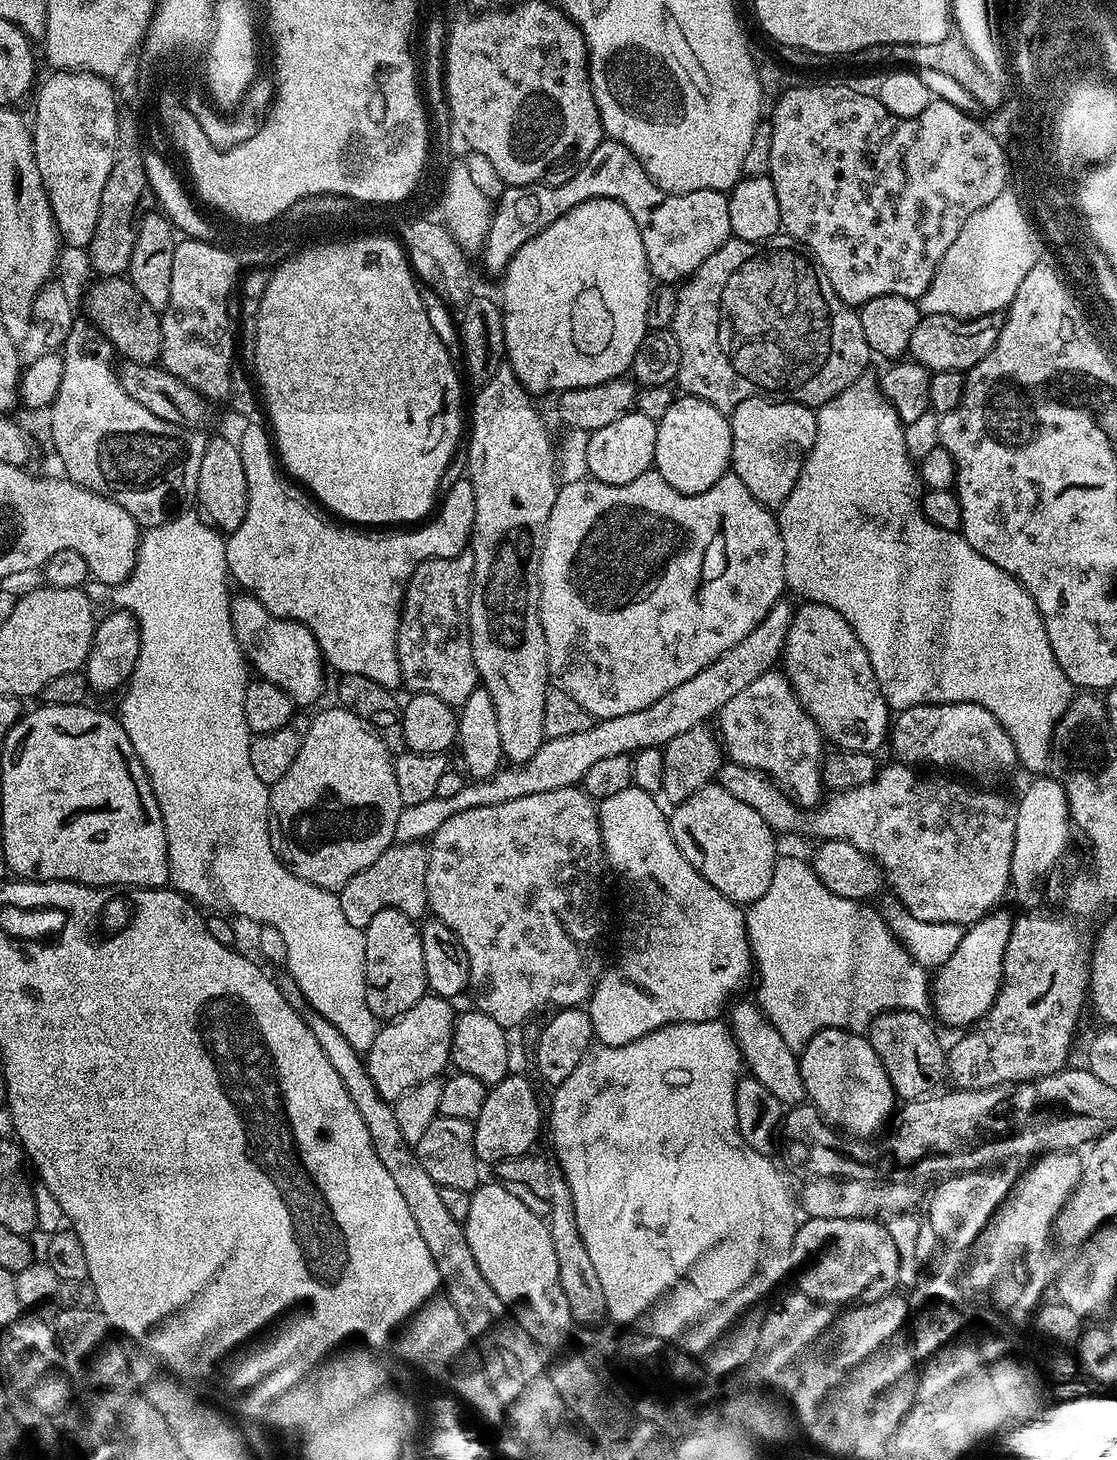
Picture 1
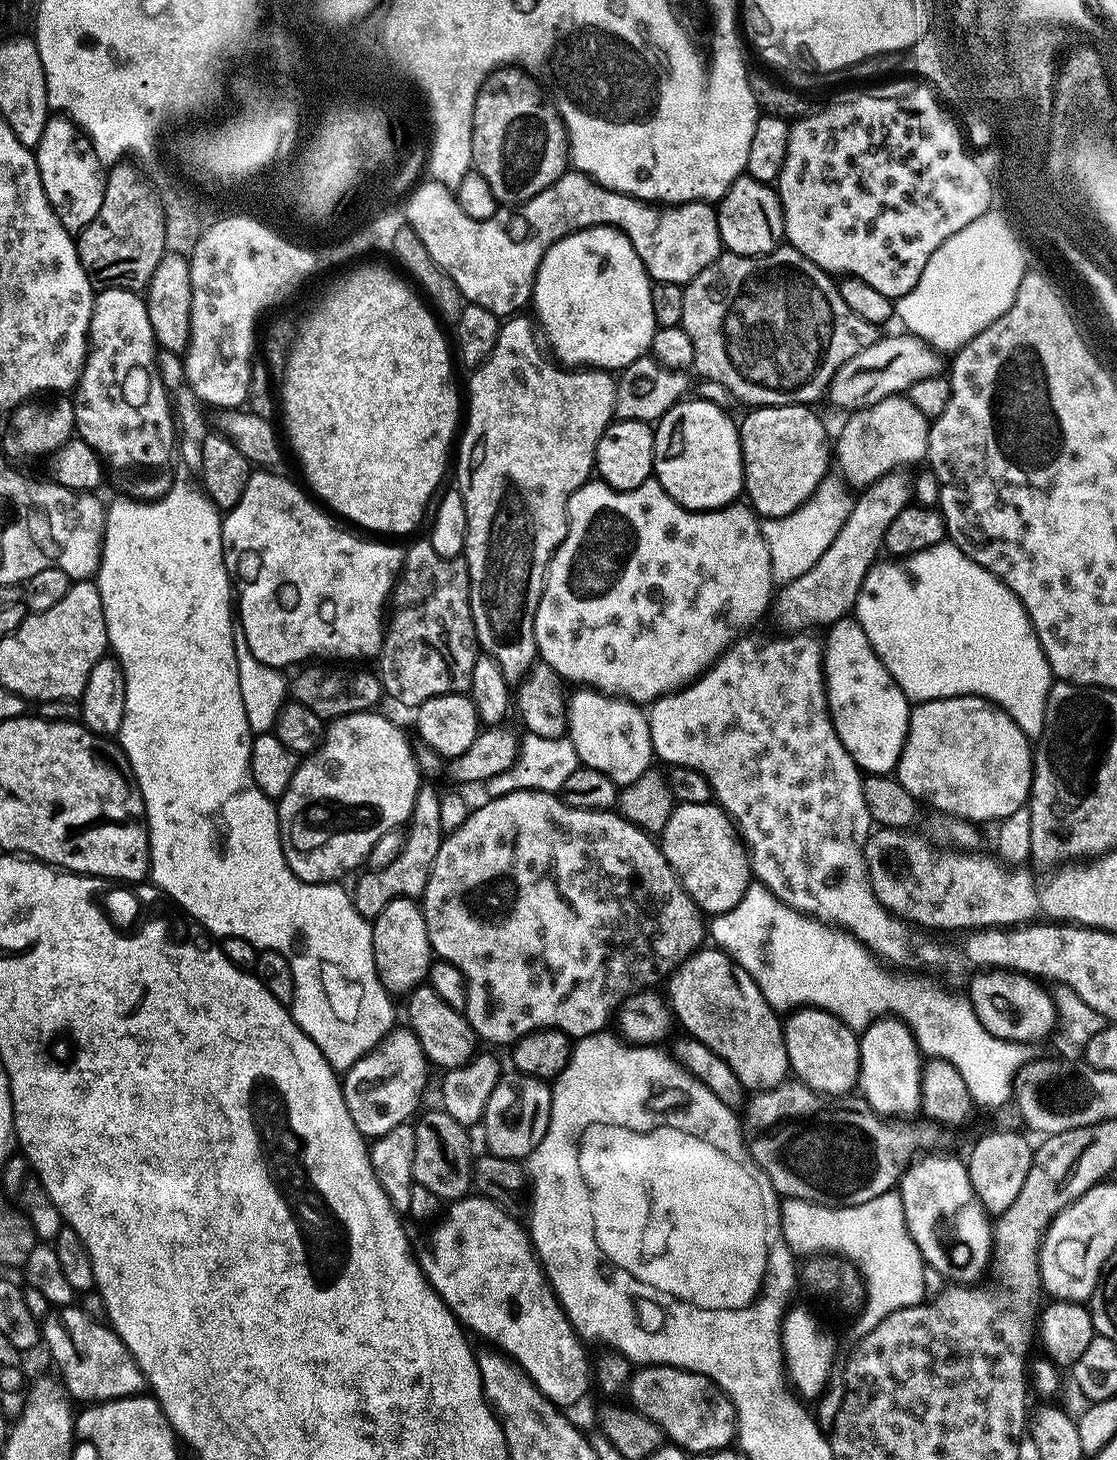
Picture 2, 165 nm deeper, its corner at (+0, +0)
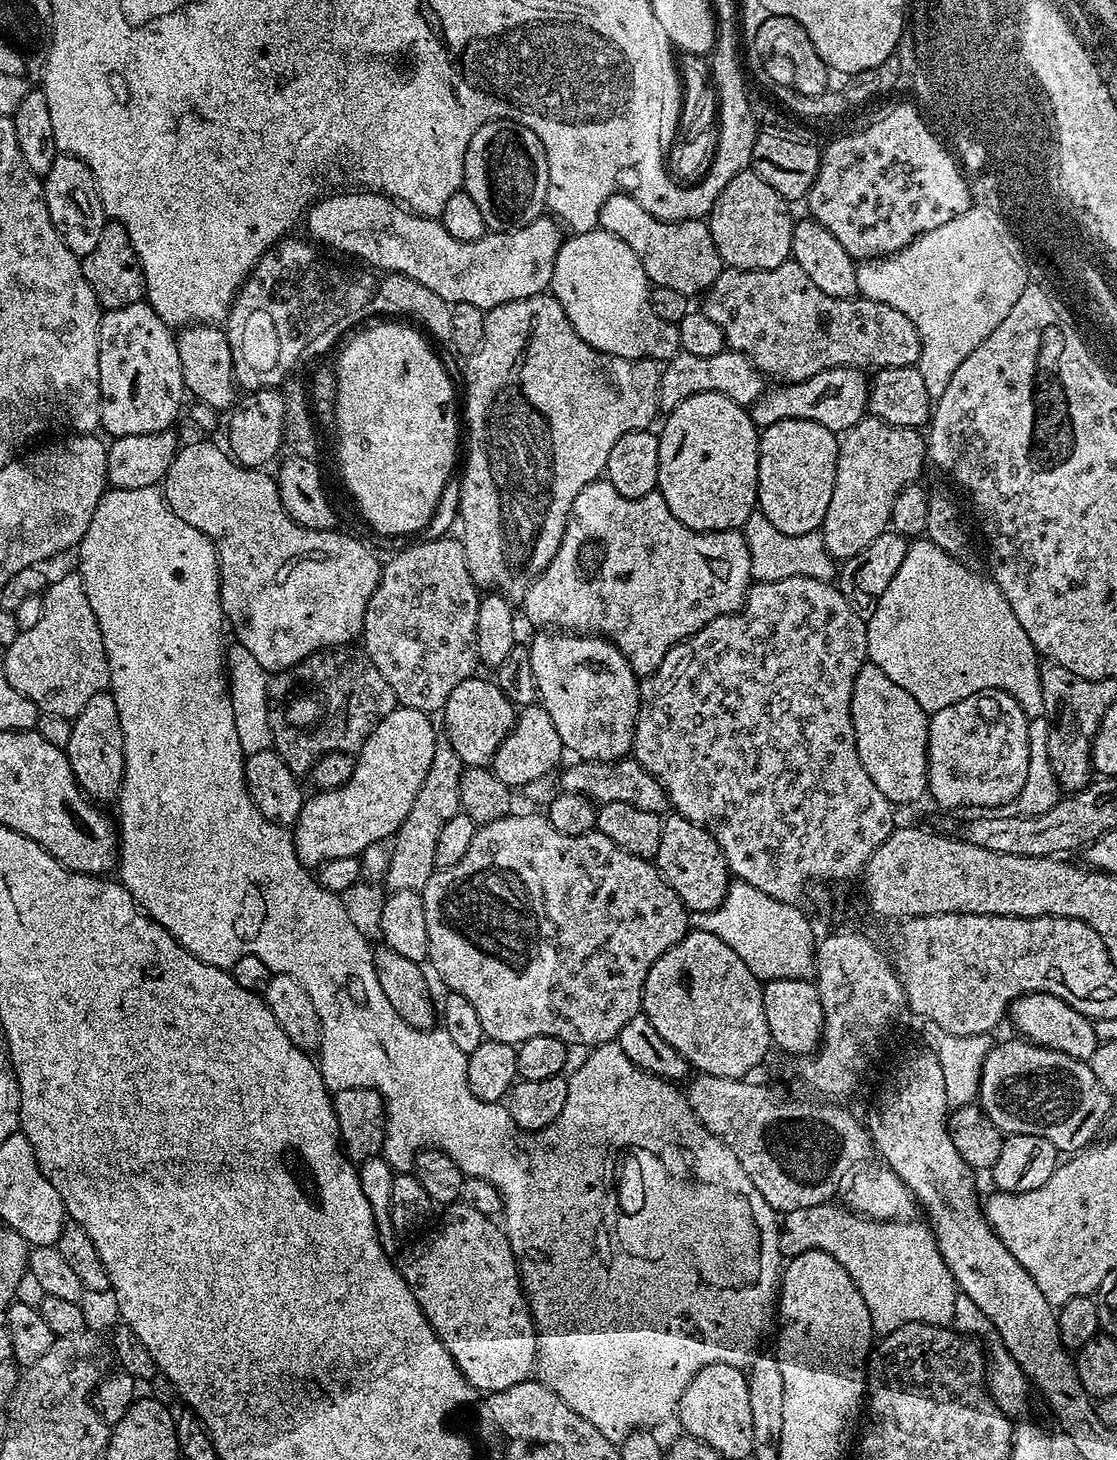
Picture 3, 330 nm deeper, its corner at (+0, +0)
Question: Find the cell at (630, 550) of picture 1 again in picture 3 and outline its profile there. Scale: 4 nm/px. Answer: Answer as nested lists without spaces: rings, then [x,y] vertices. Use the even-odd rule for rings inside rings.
[[[601,478],[590,482],[574,498],[562,546],[530,586],[522,607],[533,629],[603,636],[616,645],[637,677],[643,678],[662,666],[662,658],[675,644],[681,644],[714,618],[739,612],[753,583],[750,550],[743,531],[695,532],[670,514],[670,506],[658,490],[631,500],[618,494],[607,478]]]

